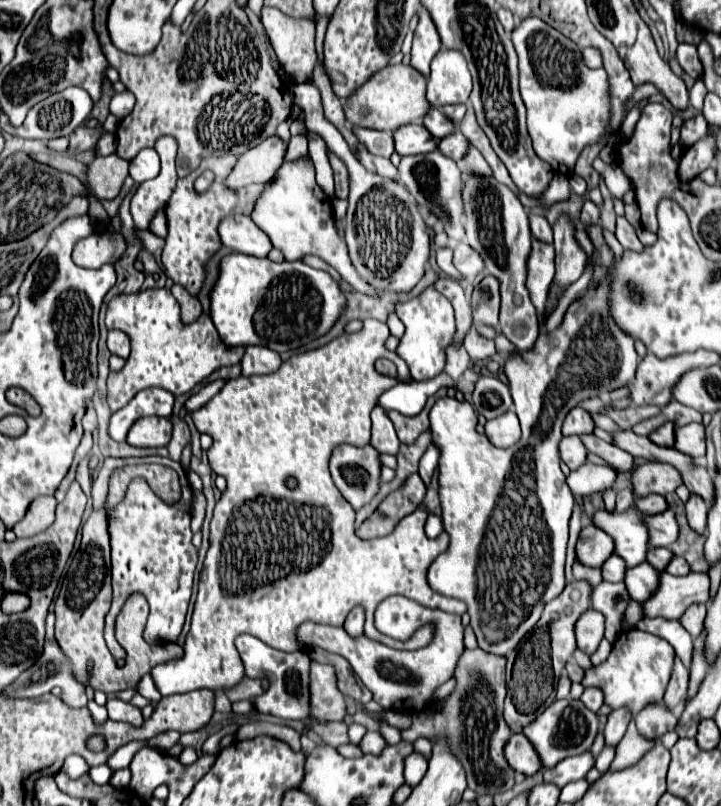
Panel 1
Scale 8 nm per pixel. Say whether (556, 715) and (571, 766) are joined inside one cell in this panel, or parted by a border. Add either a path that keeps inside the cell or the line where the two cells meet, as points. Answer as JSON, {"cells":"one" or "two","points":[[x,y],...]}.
{"cells":"two","points":[[543,769],[555,767],[560,761],[566,759],[566,757],[581,755],[582,753],[586,753],[586,751],[590,750]]}

